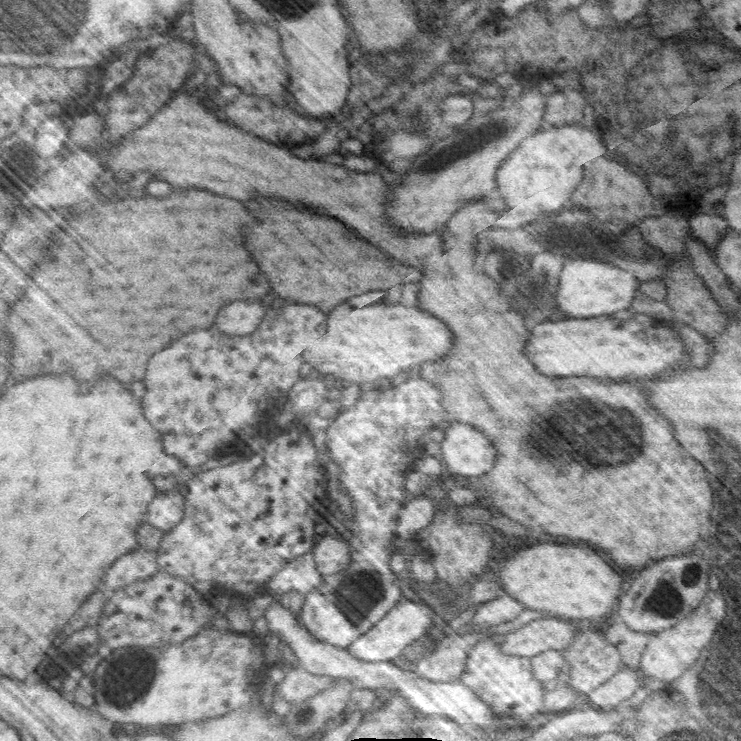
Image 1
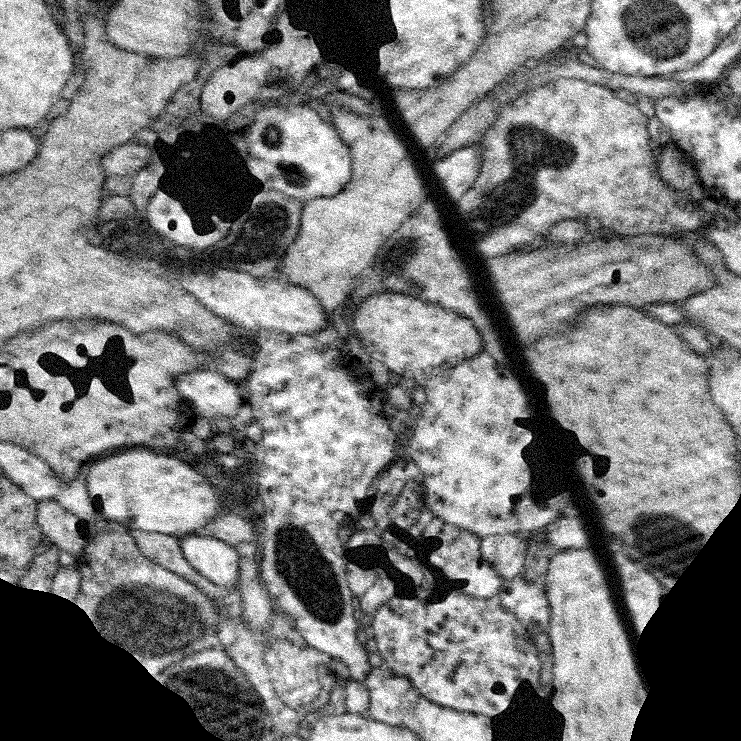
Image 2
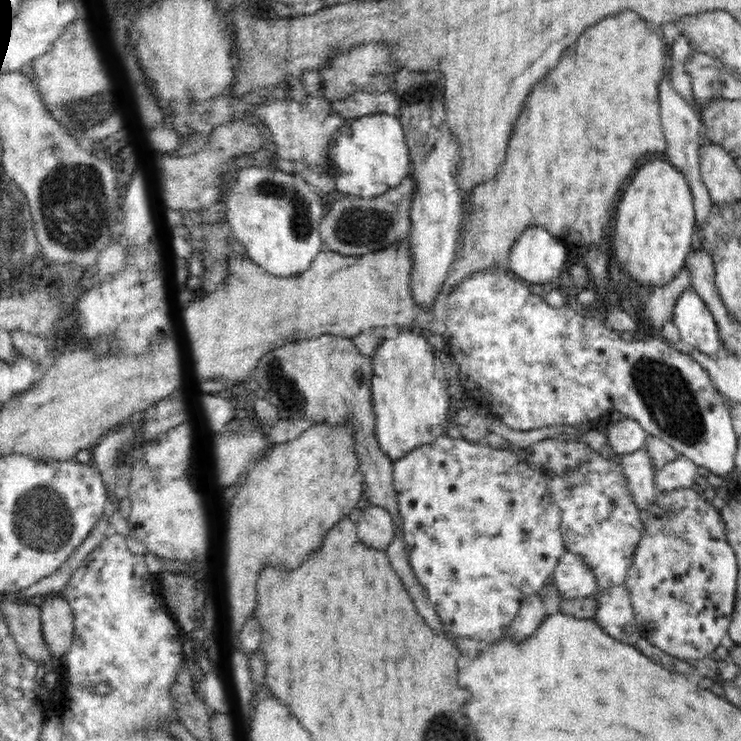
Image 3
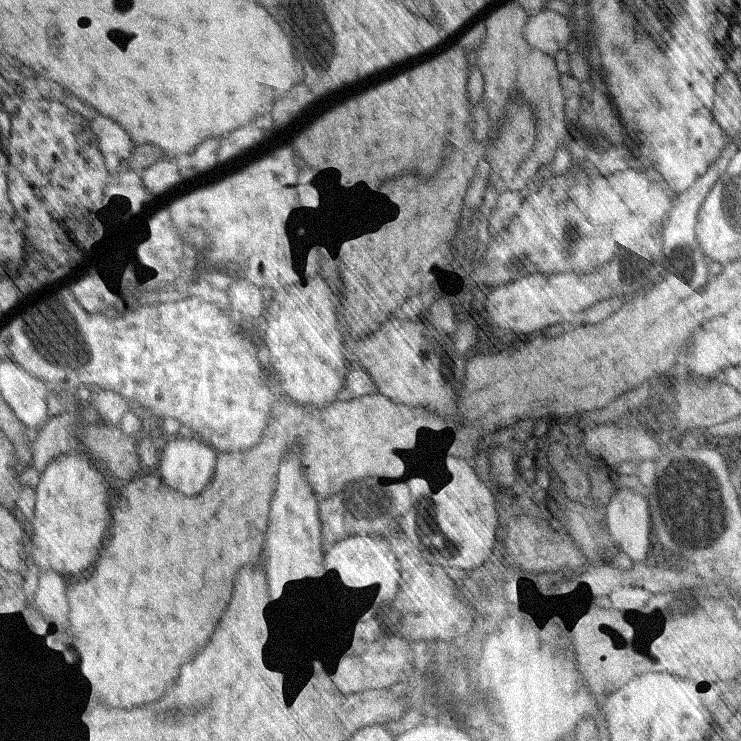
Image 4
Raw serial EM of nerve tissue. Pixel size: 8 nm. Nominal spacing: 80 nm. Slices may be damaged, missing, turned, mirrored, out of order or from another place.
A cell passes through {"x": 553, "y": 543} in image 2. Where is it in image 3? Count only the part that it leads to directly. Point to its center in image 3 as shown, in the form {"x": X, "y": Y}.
{"x": 535, "y": 610}

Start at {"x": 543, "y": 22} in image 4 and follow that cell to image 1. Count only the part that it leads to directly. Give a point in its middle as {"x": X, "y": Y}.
{"x": 52, "y": 134}

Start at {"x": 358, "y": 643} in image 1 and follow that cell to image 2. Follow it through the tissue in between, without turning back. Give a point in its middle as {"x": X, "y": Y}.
{"x": 218, "y": 561}

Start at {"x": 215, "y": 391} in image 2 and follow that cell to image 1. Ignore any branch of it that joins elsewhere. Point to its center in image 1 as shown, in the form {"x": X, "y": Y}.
{"x": 464, "y": 450}

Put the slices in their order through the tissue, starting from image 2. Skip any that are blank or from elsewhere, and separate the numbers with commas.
2, 3, 4, 1

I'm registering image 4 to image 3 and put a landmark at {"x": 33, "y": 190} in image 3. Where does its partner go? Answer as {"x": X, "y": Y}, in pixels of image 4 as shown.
{"x": 734, "y": 522}

